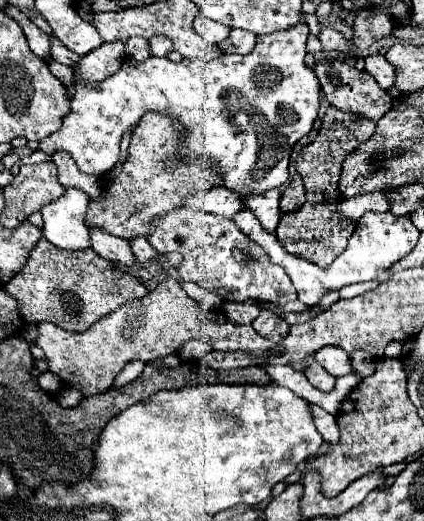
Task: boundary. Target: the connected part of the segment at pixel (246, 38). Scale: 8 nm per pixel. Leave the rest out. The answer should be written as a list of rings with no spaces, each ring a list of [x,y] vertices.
[[[231,29],[229,37],[225,41],[219,43],[219,49],[223,53],[239,53],[239,55],[247,55],[253,51],[255,47],[255,33],[247,33],[243,29]]]

